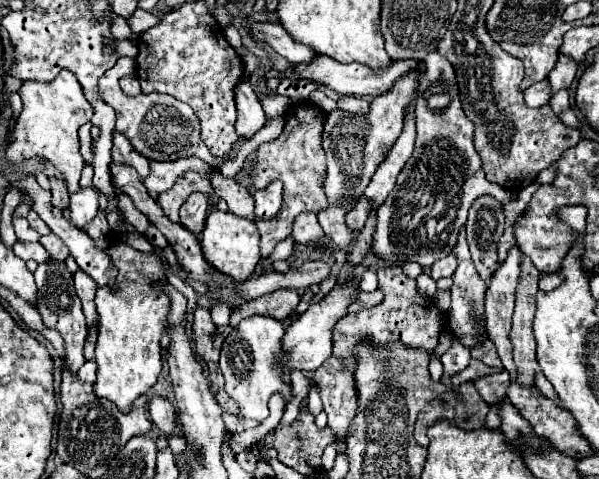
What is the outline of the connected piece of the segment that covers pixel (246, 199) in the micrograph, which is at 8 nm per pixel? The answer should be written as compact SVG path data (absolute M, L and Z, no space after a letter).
M210 167L208 171L210 185L218 197L222 197L228 203L228 211L238 217L254 219L254 199L248 193L246 187L242 187L236 179L224 177L218 167Z

